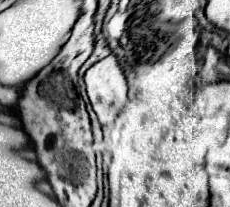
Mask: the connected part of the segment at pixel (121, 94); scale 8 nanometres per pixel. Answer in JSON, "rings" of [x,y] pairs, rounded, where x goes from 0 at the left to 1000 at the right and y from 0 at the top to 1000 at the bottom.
{"rings":[[[496,261],[374,338],[374,444],[443,609],[496,599],[557,493],[557,386]]]}

